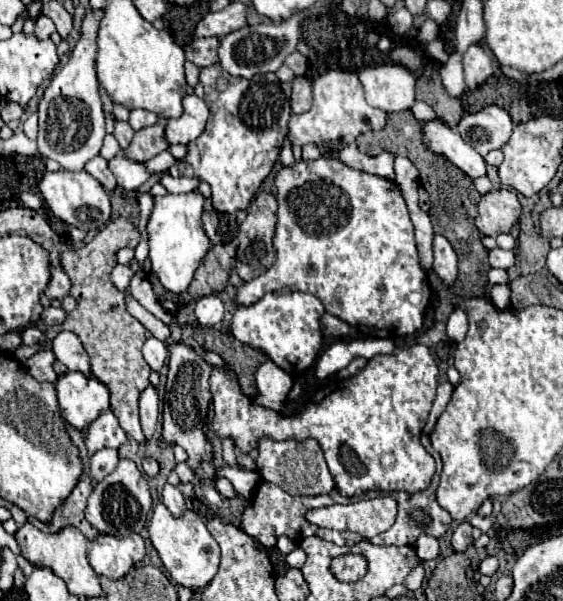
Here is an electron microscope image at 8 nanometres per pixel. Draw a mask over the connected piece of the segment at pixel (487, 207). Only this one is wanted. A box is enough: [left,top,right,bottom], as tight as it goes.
[476,189,522,237]

